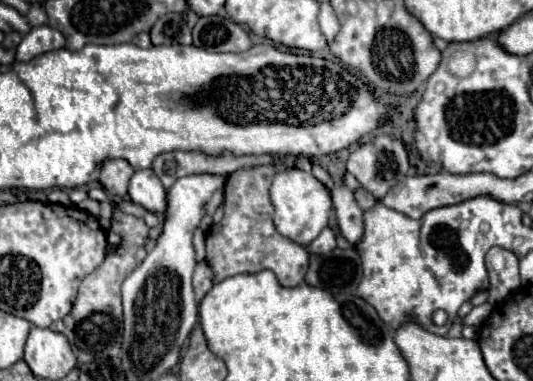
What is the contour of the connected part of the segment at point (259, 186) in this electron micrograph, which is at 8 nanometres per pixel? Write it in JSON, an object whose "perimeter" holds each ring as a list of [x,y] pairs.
{"perimeter":[[[264,164],[250,170],[242,168],[226,178],[224,218],[206,232],[206,262],[214,272],[214,284],[236,274],[256,274],[272,270],[282,286],[298,286],[308,272],[308,250],[276,232],[272,224],[274,206],[268,190],[274,180],[276,166]]]}

